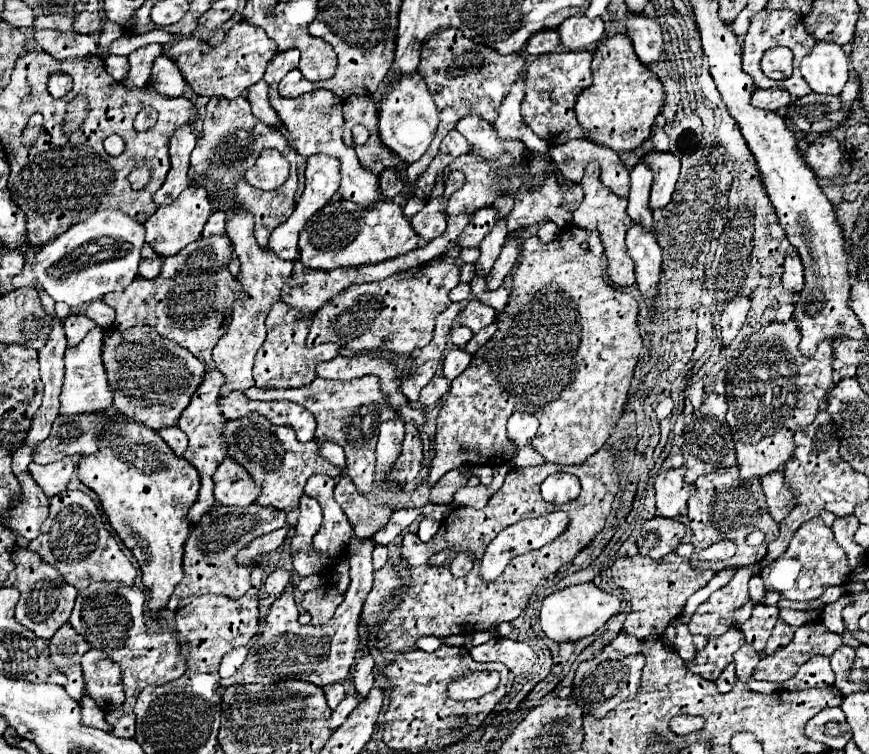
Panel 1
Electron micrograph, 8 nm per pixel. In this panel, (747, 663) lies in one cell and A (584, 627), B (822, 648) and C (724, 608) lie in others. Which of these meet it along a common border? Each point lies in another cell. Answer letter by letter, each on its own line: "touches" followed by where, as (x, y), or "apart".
A: apart
B: touches (755, 666)
C: apart

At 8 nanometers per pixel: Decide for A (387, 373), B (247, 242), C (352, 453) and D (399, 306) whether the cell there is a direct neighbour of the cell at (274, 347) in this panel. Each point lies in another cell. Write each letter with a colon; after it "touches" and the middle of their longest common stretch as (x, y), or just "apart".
A: touches (325, 361)
B: touches (262, 342)
C: touches (286, 388)
D: touches (321, 343)

